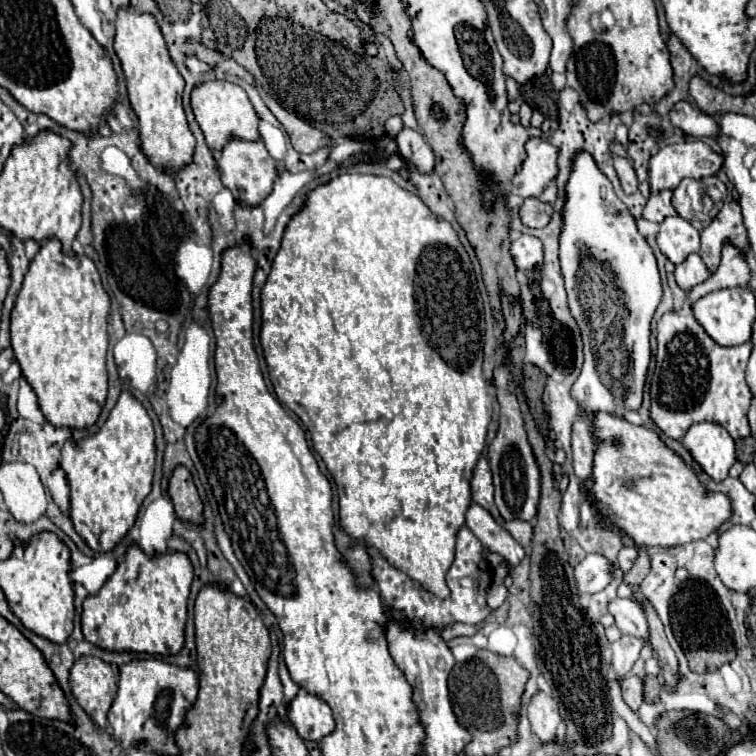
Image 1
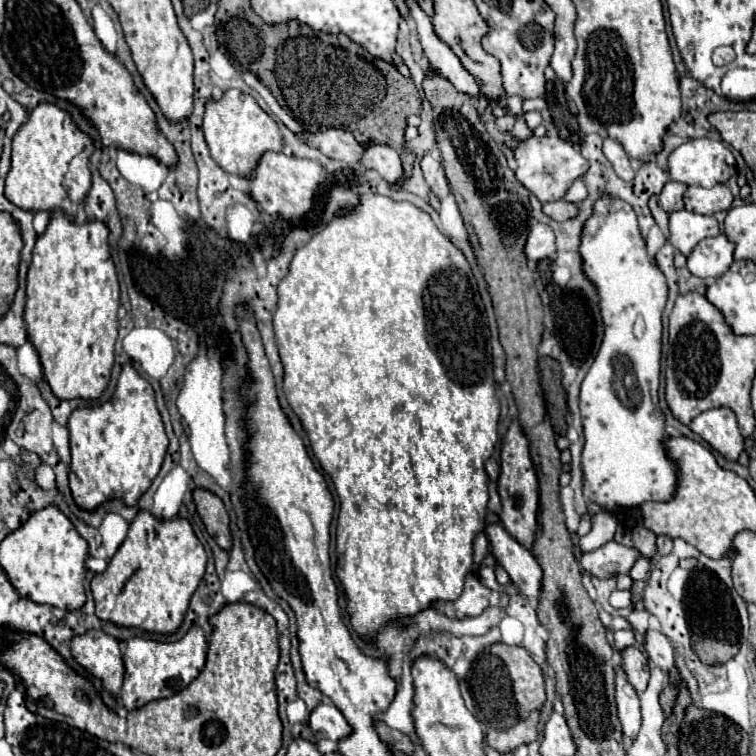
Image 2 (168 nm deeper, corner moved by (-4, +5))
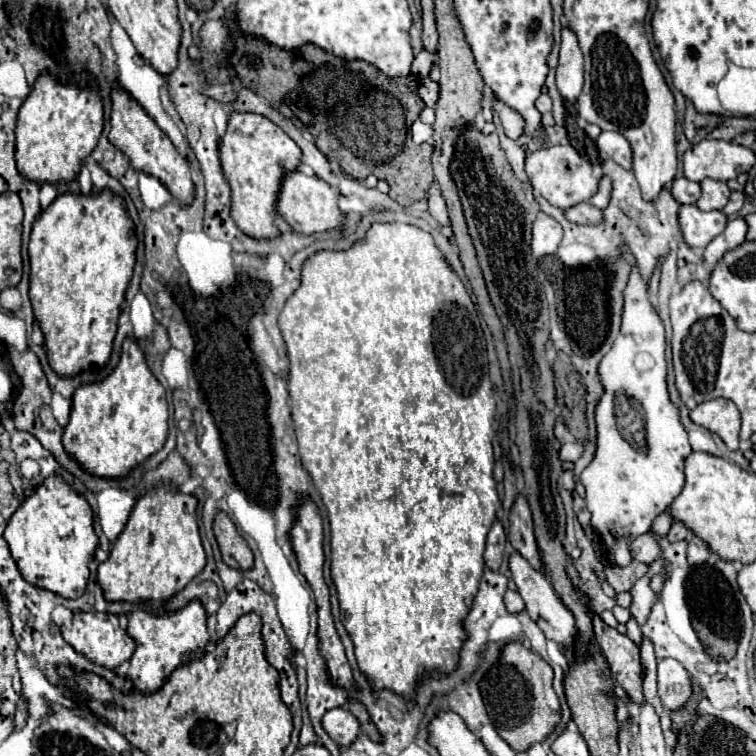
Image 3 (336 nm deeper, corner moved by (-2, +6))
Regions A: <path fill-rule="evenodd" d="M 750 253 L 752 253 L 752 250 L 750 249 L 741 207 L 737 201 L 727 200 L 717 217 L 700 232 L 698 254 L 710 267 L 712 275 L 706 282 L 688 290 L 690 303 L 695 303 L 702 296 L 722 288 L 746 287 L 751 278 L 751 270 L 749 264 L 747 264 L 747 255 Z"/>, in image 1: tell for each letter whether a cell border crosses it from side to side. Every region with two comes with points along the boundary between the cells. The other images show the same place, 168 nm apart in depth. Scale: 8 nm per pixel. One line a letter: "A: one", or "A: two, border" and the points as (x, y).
A: two, border (746, 255), (738, 247), (727, 242), (721, 249), (721, 261), (714, 270), (714, 273)

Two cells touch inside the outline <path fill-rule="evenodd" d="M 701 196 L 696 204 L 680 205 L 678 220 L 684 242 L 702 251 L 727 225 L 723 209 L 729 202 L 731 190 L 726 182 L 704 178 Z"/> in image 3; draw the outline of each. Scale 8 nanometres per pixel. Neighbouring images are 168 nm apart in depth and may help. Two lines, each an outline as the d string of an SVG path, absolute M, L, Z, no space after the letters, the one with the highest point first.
M704 178L701 185L701 196L697 199L697 207L703 211L723 210L729 202L731 190L726 182Z
M696 204L680 205L681 236L691 248L702 251L725 230L727 217L721 210L703 211Z

